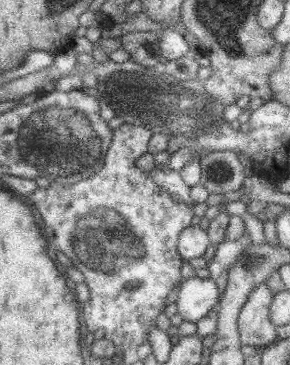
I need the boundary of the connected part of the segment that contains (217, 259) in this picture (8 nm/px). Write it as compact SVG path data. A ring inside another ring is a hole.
M244 230L239 239L235 241L221 241L217 244L213 257L208 260L205 269L209 271L211 281L216 285L219 299L224 292L228 271L233 262L241 255L245 255L246 247L249 245L249 234Z

